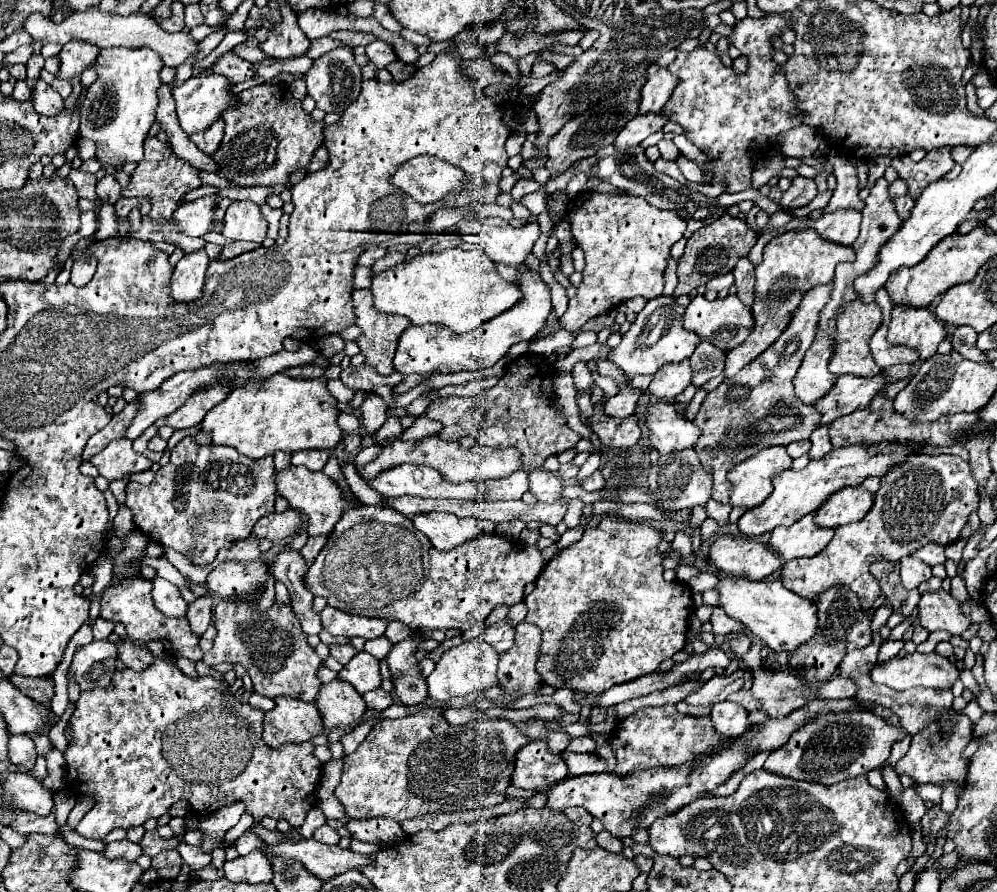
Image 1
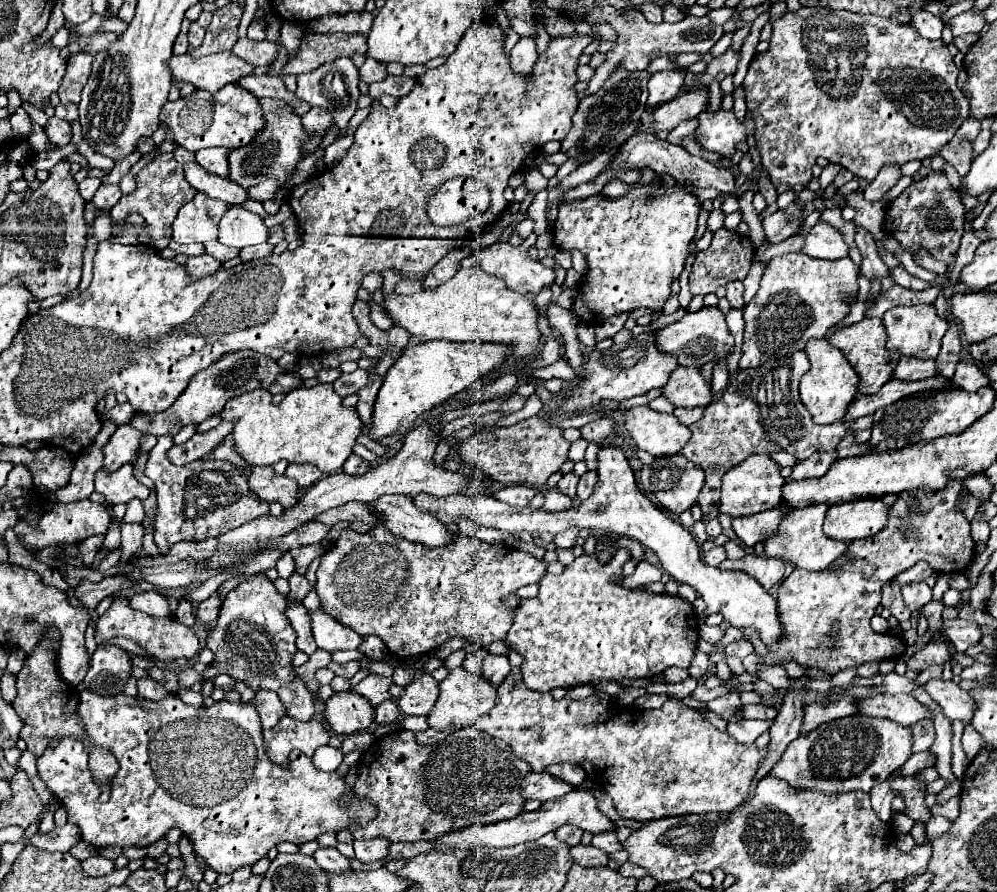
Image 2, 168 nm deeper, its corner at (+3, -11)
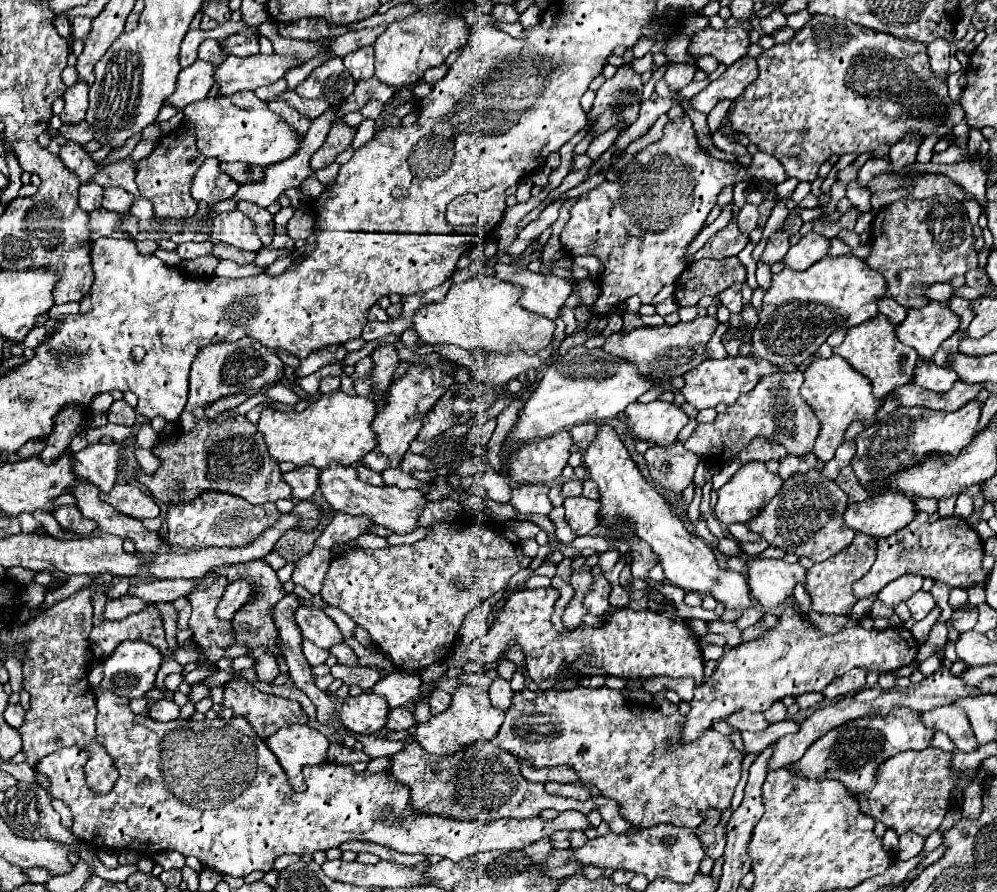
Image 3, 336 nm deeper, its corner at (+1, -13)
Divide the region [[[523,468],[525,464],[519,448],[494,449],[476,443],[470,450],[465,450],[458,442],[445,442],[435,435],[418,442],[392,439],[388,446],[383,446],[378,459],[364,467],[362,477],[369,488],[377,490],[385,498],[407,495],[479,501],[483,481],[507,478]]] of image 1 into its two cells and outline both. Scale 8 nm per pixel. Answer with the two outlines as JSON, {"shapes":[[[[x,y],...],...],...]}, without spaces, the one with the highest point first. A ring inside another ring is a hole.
{"shapes":[[[[435,435],[426,437],[418,442],[392,439],[388,446],[383,446],[378,459],[364,467],[362,477],[368,481],[376,477],[385,468],[393,468],[402,463],[430,466],[430,468],[434,468],[440,475],[444,476],[446,480],[450,480],[453,483],[483,482],[489,479],[507,478],[514,472],[525,468],[522,452],[519,451],[519,448],[494,449],[476,443],[470,450],[465,450],[458,442],[445,442],[445,440],[438,438],[438,435]]],[[[402,463],[393,468],[385,468],[376,477],[367,481],[369,488],[377,490],[382,497],[395,498],[400,496],[414,496],[419,498],[455,499],[462,501],[479,501],[482,482],[453,483],[434,468],[422,464]]]]}

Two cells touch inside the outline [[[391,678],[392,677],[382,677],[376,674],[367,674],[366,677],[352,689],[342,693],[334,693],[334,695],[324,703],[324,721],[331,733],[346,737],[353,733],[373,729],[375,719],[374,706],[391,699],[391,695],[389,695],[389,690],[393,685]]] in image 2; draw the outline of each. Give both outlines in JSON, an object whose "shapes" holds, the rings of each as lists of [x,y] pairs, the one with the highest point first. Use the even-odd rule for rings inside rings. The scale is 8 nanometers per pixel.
{"shapes":[[[[367,674],[366,677],[351,690],[354,693],[363,695],[372,705],[376,706],[391,699],[391,695],[389,695],[389,690],[393,685],[391,678],[392,677],[382,677],[376,674]]],[[[351,689],[334,693],[324,705],[324,721],[333,734],[346,737],[374,727],[374,705]]]]}

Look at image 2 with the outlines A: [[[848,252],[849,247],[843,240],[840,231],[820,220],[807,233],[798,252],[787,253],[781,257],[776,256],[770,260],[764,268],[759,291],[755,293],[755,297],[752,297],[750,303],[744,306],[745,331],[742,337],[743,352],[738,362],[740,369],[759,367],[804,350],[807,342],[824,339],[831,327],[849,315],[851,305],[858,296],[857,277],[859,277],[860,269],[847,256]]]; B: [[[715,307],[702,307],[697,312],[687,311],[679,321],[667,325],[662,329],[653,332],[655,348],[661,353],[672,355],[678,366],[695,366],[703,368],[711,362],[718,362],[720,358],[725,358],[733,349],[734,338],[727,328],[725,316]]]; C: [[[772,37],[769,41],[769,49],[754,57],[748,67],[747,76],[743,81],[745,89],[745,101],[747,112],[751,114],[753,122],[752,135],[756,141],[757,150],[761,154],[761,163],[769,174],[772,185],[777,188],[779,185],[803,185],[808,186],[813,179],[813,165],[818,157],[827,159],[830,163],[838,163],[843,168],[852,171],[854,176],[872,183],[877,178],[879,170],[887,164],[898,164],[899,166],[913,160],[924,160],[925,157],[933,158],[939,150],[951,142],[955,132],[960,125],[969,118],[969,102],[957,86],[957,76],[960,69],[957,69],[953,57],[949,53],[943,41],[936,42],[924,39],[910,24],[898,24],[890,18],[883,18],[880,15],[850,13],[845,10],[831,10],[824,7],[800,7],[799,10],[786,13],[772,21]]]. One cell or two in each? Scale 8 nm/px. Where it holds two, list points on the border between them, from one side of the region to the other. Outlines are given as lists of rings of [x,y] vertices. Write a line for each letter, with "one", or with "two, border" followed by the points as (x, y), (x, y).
A: two, border (797, 252), (823, 259), (836, 259), (846, 256)
B: one
C: one

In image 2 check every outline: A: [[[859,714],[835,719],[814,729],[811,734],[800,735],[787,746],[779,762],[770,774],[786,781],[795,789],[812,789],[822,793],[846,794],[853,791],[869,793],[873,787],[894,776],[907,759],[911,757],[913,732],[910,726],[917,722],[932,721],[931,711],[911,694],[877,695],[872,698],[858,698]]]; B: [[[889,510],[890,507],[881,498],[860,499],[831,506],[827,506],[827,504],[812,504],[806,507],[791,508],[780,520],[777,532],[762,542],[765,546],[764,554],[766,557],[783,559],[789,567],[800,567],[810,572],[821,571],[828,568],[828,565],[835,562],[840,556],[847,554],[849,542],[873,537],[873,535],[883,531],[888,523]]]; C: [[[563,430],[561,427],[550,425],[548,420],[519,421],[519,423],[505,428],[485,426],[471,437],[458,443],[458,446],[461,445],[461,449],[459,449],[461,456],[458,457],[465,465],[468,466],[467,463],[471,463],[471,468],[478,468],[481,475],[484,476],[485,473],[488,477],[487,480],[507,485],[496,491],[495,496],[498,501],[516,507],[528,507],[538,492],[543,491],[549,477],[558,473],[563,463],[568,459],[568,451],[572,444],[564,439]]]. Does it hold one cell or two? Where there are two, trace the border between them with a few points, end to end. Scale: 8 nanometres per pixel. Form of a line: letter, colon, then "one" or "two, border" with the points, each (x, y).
A: two, border (859, 714), (890, 718), (909, 726)
B: two, border (829, 506), (826, 510), (822, 530), (827, 536), (848, 543)
C: two, border (507, 486), (509, 484), (522, 483), (534, 486), (539, 490)

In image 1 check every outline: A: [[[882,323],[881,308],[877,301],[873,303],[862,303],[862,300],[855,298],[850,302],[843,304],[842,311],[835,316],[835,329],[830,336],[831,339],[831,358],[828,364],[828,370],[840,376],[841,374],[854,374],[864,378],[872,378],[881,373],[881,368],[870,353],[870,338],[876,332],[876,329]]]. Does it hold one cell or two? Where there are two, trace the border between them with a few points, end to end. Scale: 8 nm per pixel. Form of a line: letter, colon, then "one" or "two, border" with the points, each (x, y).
A: one

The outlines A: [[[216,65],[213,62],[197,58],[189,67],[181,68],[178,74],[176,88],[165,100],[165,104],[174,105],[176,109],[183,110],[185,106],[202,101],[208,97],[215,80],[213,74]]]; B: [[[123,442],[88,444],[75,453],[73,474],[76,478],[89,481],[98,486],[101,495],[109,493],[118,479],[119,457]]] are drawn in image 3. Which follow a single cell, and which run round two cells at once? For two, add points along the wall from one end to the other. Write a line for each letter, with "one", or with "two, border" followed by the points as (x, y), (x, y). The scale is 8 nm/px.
A: one
B: one

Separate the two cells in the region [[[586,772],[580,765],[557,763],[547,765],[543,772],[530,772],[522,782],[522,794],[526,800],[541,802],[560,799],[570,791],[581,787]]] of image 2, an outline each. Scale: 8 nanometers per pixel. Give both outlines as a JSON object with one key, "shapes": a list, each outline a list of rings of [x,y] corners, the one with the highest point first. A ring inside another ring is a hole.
{"shapes":[[[[557,763],[547,765],[545,771],[548,775],[553,775],[557,779],[570,783],[576,789],[581,787],[584,781],[586,781],[586,772],[580,765],[573,765],[570,763]]],[[[546,771],[530,772],[522,782],[522,794],[526,800],[536,799],[545,802],[560,799],[573,790],[576,790],[573,785],[548,775]]]]}

